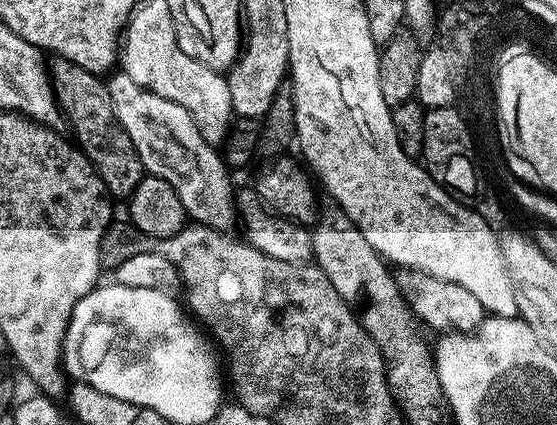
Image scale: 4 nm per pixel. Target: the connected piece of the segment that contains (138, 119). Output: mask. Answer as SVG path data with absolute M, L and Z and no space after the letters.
M124 73L117 74L107 83L109 95L113 98L113 111L116 112L122 129L131 137L146 172L158 175L173 186L190 220L207 227L228 228L233 211L235 215L235 207L229 204L229 183L225 180L225 167L217 156L218 148L202 137L191 113L187 113L183 105L175 105L175 101L167 101L167 97L159 97L153 91L135 85L135 81L131 81Z

